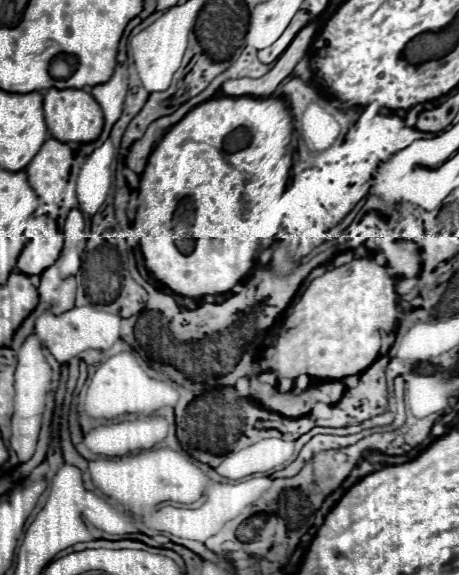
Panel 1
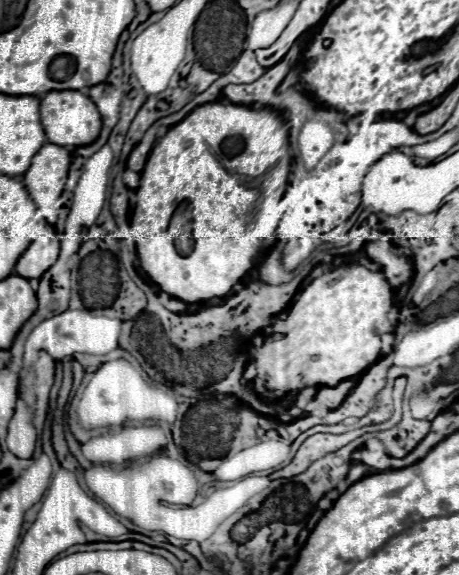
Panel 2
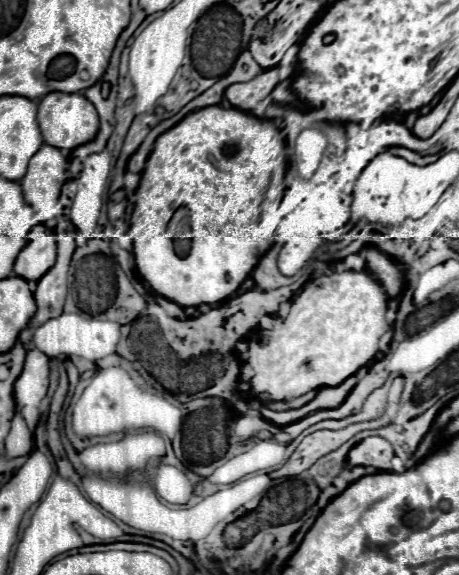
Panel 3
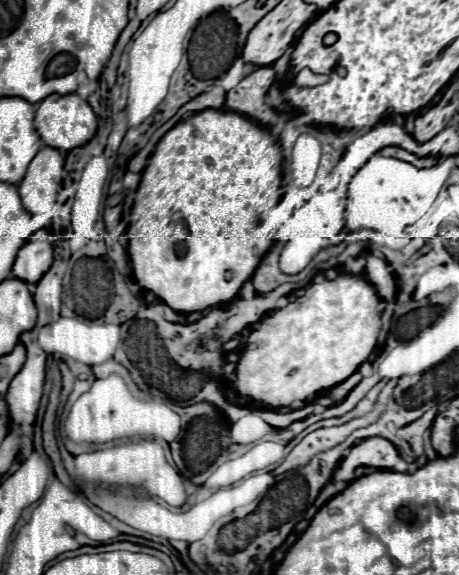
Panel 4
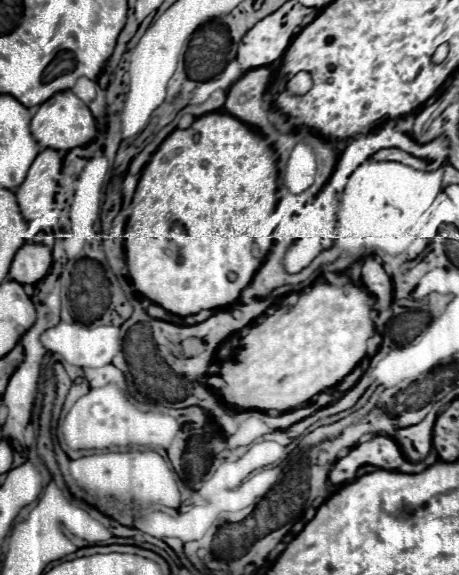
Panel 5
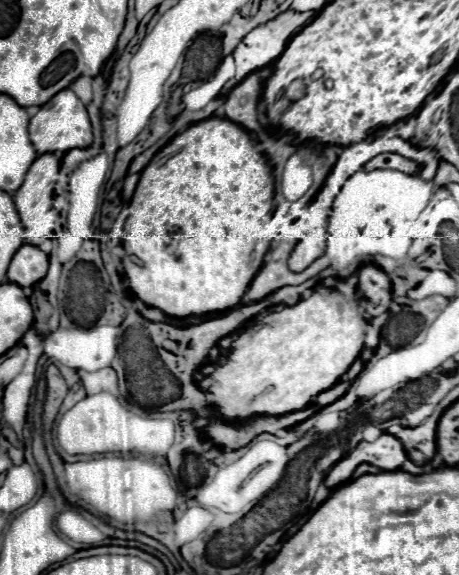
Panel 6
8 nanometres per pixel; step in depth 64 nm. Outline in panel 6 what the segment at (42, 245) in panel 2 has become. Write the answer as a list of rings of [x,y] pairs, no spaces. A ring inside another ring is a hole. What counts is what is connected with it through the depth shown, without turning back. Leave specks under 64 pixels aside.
[[[22,246],[10,262],[6,280],[26,288],[44,278],[46,272],[48,272],[48,254],[38,250],[36,246]]]

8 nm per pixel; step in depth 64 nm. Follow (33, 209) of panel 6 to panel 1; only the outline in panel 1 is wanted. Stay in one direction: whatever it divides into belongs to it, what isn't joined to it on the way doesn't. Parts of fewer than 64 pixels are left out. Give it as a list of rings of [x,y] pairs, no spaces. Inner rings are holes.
[[[48,140],[34,156],[34,160],[26,166],[28,182],[44,204],[50,204],[62,196],[70,176],[72,158],[74,152],[68,144]]]

